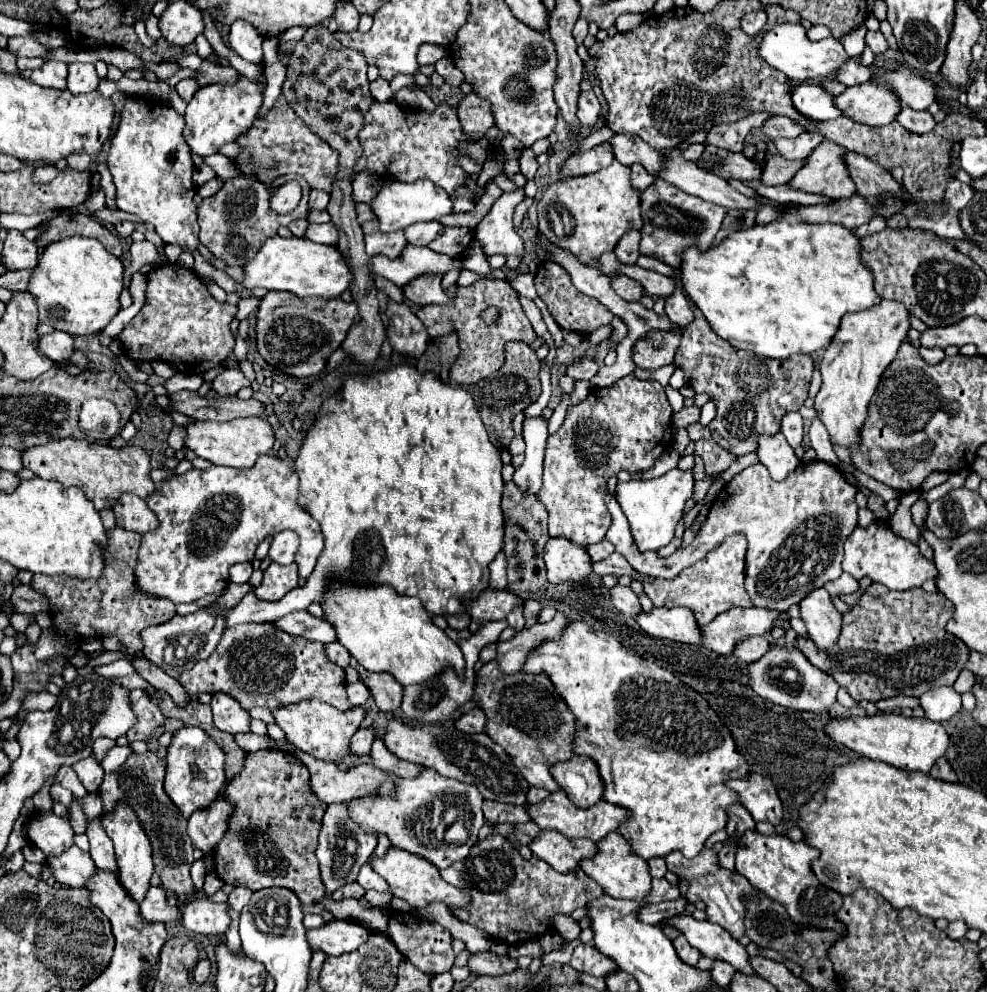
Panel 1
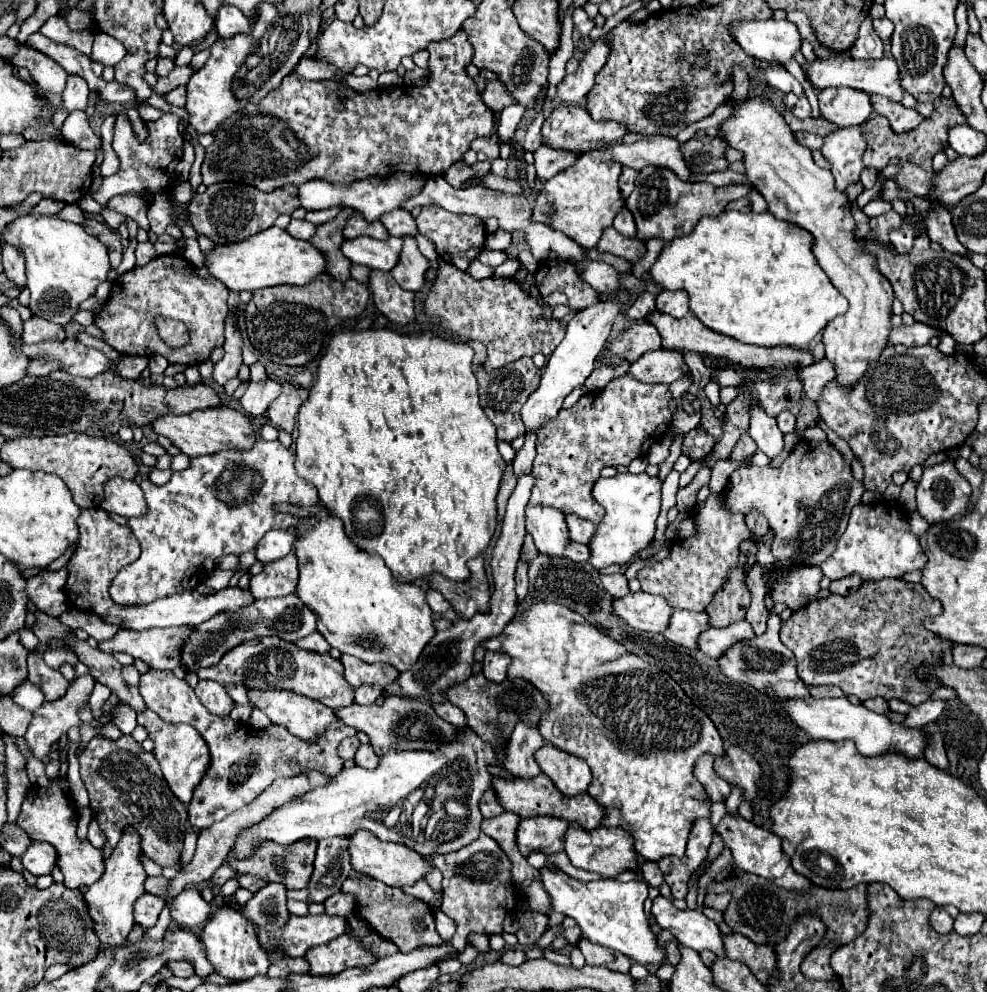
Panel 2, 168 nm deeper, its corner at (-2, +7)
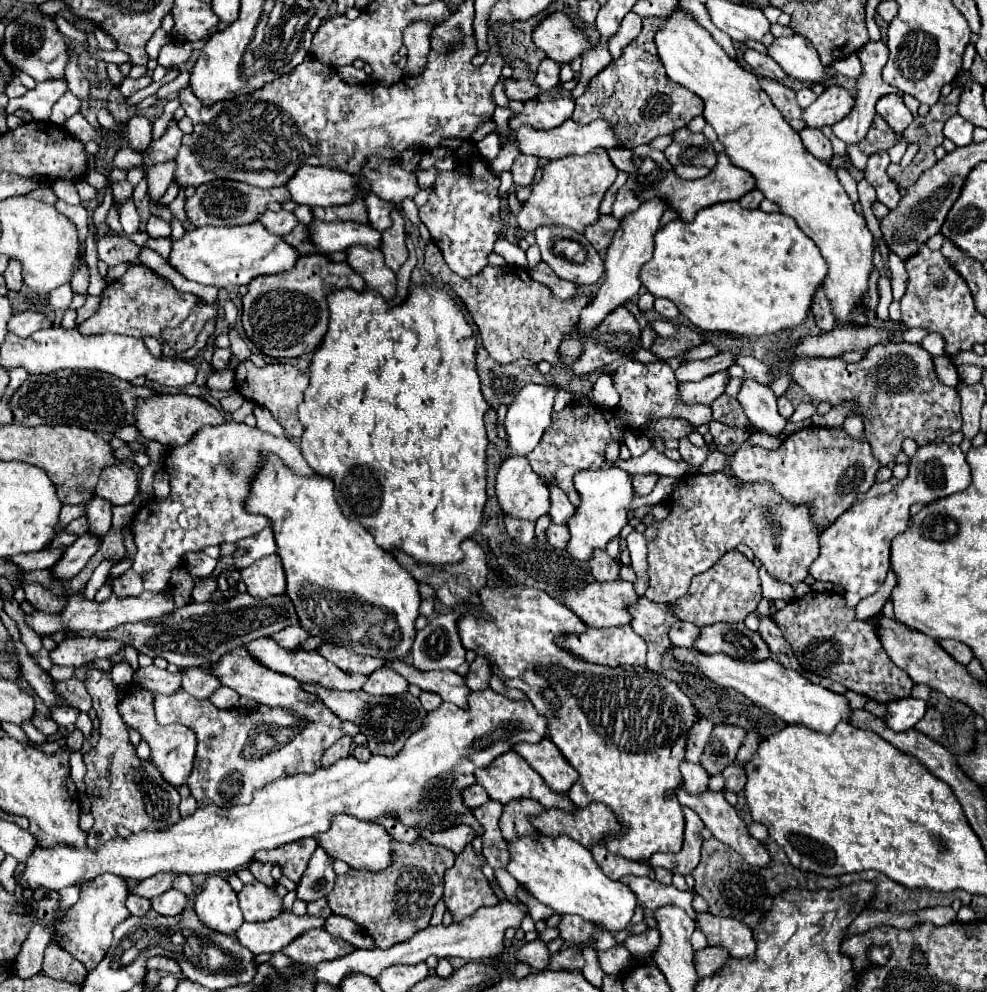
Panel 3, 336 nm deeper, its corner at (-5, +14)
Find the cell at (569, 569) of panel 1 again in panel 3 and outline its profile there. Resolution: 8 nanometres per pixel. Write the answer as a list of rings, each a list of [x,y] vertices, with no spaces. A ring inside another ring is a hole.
[[[508,457],[502,463],[496,475],[496,495],[498,495],[500,507],[504,509],[504,513],[514,519],[536,523],[542,515],[550,513],[550,489],[544,485],[538,473],[530,467],[526,457]]]

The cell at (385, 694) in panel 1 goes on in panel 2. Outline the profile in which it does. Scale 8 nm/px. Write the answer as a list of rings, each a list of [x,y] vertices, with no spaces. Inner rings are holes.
[[[341,654],[339,662],[343,664],[345,680],[353,688],[357,688],[361,684],[377,684],[377,686],[387,688],[399,676],[399,672],[389,664],[381,664],[381,662],[379,664],[367,664],[367,662],[361,662],[359,658],[349,656],[349,654]]]

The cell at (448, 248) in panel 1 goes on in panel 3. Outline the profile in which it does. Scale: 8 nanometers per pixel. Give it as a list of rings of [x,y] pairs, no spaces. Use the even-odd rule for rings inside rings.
[[[468,157],[468,159],[456,159],[454,171],[442,171],[440,177],[434,183],[434,193],[428,197],[426,205],[420,207],[420,219],[428,227],[434,243],[442,249],[446,265],[460,277],[472,277],[480,273],[488,265],[486,257],[492,253],[492,247],[496,239],[500,237],[502,221],[500,221],[500,197],[498,187],[500,179],[490,171],[486,161],[482,157]]]

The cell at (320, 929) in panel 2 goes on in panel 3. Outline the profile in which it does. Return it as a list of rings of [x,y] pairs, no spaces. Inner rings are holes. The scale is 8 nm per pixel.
[[[280,913],[272,921],[258,921],[258,923],[244,923],[238,929],[238,941],[250,949],[254,955],[258,953],[274,953],[282,951],[290,945],[296,937],[306,933],[308,929],[322,929],[326,919],[312,917],[312,915],[294,915],[294,913]]]

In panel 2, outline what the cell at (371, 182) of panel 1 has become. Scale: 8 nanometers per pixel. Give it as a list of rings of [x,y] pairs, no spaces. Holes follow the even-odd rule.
[[[329,208],[329,210],[321,210],[321,212],[307,212],[305,220],[313,222],[313,224],[325,224],[325,222],[333,220],[339,212],[341,212],[341,208]]]

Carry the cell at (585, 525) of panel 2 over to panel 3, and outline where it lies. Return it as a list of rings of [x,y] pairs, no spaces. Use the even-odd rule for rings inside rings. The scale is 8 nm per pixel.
[[[554,483],[548,485],[550,487],[550,495],[552,495],[552,507],[550,507],[550,517],[552,521],[556,521],[556,525],[566,525],[568,523],[568,517],[572,513],[576,513],[576,507],[568,501],[566,493],[556,487]]]

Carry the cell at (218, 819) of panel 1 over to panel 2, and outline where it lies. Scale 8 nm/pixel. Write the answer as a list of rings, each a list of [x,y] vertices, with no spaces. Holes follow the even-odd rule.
[[[149,670],[147,674],[143,674],[139,692],[145,700],[145,706],[153,710],[161,720],[169,724],[189,724],[209,744],[211,762],[203,780],[193,790],[193,800],[187,808],[189,822],[195,830],[205,830],[217,820],[223,820],[229,812],[235,812],[253,802],[267,786],[271,786],[275,778],[299,776],[309,770],[317,770],[327,776],[337,774],[343,768],[343,762],[337,760],[337,744],[343,738],[357,734],[355,728],[333,722],[315,740],[301,740],[293,736],[287,728],[281,728],[277,724],[255,730],[231,718],[213,716],[207,708],[201,706],[193,688],[185,680],[177,678],[171,670]]]

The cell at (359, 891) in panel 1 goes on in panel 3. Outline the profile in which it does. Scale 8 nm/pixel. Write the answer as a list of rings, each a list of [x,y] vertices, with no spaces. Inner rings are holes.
[[[318,899],[308,903],[308,915],[318,915],[318,917],[330,917],[332,911],[328,909],[328,899]]]

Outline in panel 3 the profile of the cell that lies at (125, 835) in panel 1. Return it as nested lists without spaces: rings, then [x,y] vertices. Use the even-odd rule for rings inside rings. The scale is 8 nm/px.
[[[100,875],[88,881],[88,885],[82,885],[80,889],[80,899],[78,903],[64,915],[62,923],[58,925],[58,931],[62,935],[60,947],[72,953],[76,959],[80,959],[88,971],[92,971],[106,955],[110,943],[112,943],[112,933],[114,927],[128,919],[130,913],[126,909],[126,897],[128,897],[128,885],[124,877],[116,875]]]

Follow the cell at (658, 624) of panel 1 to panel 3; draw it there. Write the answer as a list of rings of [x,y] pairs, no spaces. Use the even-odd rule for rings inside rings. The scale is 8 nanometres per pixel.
[[[614,581],[614,583],[590,583],[584,589],[570,589],[568,593],[564,591],[562,603],[568,605],[588,627],[618,627],[618,625],[630,625],[632,615],[630,607],[640,601],[640,595],[636,593],[634,585],[628,581]]]

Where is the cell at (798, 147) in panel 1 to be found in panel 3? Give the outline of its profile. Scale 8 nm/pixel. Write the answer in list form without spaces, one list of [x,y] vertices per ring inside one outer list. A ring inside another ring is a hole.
[[[806,127],[806,129],[802,129],[800,131],[800,137],[802,137],[802,141],[804,141],[804,147],[814,155],[814,157],[818,157],[818,159],[824,159],[824,161],[830,161],[832,159],[832,143],[830,143],[830,139],[826,139],[824,137],[824,133],[820,131],[820,129],[810,129],[810,127]]]

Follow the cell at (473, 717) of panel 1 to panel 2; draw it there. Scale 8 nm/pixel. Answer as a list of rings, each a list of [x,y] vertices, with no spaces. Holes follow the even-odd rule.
[[[443,702],[443,704],[433,704],[433,710],[435,710],[435,714],[439,716],[439,718],[443,718],[445,722],[449,722],[449,724],[453,724],[453,726],[465,726],[465,714],[457,708],[457,706],[453,706],[453,704],[449,704],[449,702]]]

